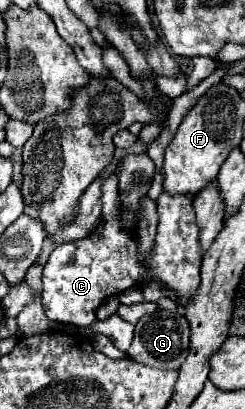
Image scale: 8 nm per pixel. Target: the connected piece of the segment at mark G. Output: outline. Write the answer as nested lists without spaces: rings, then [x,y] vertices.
[[[159,310],[151,316],[141,318],[135,324],[135,336],[133,336],[133,342],[127,350],[127,354],[131,360],[135,360],[139,364],[147,364],[153,368],[163,368],[163,370],[177,370],[189,354],[189,324],[183,316],[183,310],[177,314]]]

